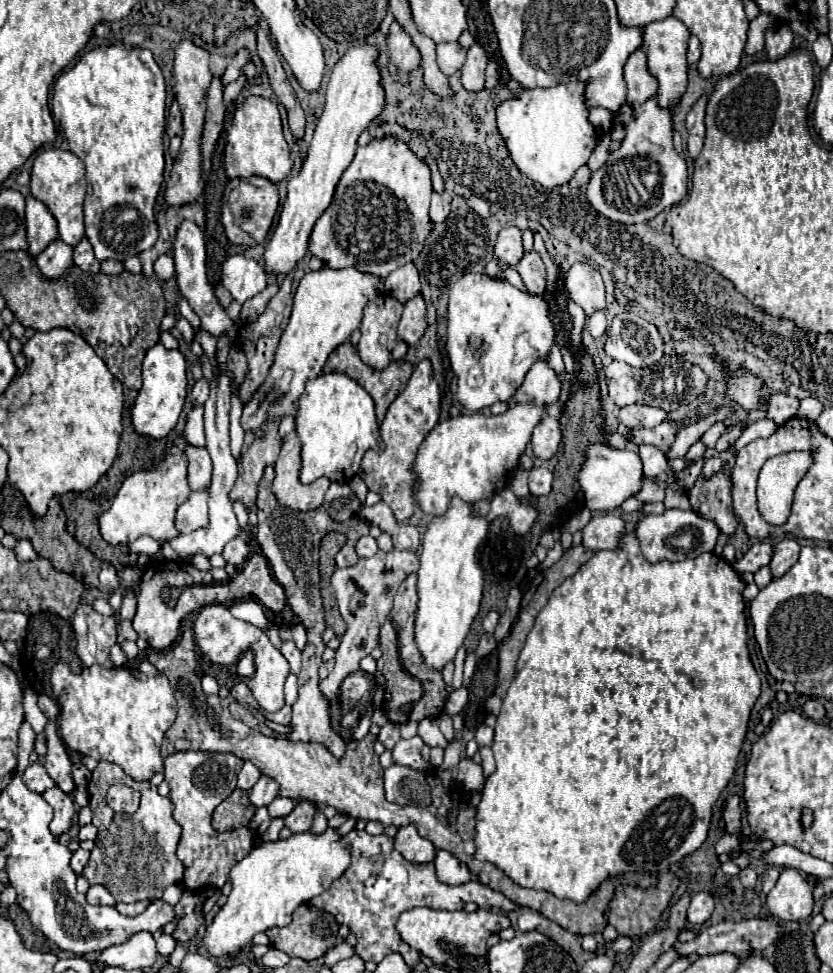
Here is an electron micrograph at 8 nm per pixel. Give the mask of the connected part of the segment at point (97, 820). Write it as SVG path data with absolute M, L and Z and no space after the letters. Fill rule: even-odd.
M100 761L92 771L92 779L88 783L90 793L90 809L94 811L92 823L98 829L96 845L90 853L90 861L84 867L82 875L90 881L90 885L104 885L114 895L116 901L136 903L142 899L158 899L168 885L176 885L182 881L182 863L176 857L176 847L180 841L180 825L172 817L172 801L168 797L158 795L156 787L150 781L138 783L128 777L118 765ZM122 783L142 793L140 809L134 815L114 815L104 817L104 797L108 787Z

